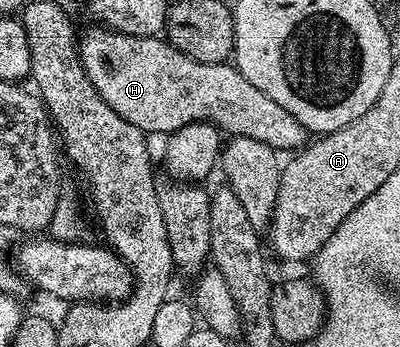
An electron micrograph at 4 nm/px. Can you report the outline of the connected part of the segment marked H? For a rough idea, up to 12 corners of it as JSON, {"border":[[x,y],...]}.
{"border":[[102,27],[78,38],[97,95],[143,134],[194,121],[276,151],[306,127],[234,64]]}

